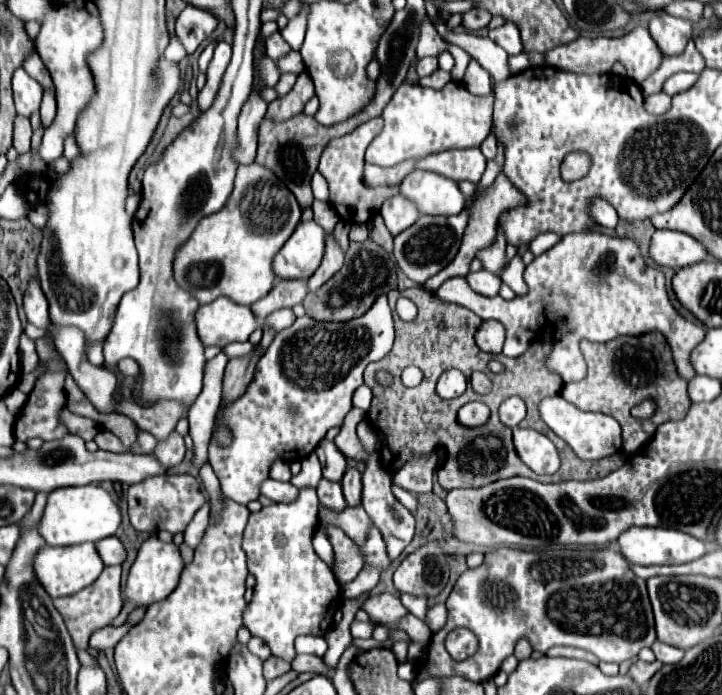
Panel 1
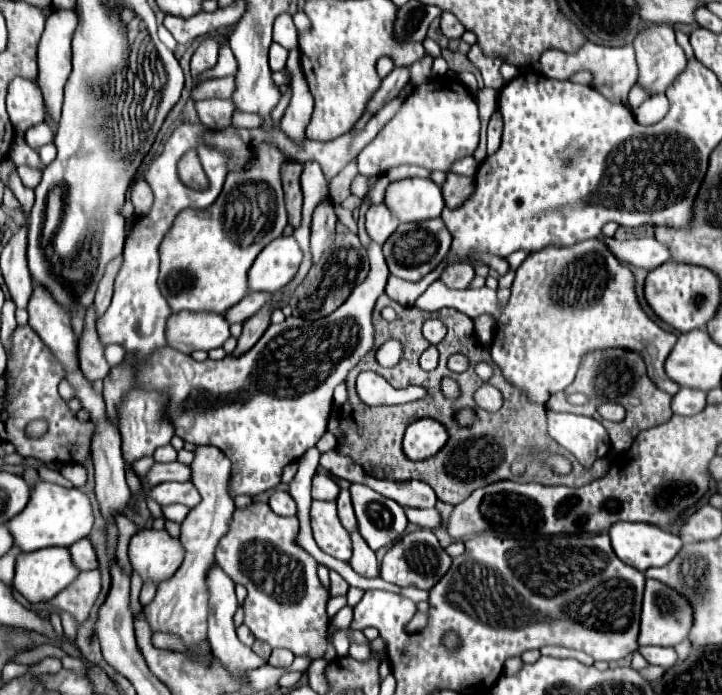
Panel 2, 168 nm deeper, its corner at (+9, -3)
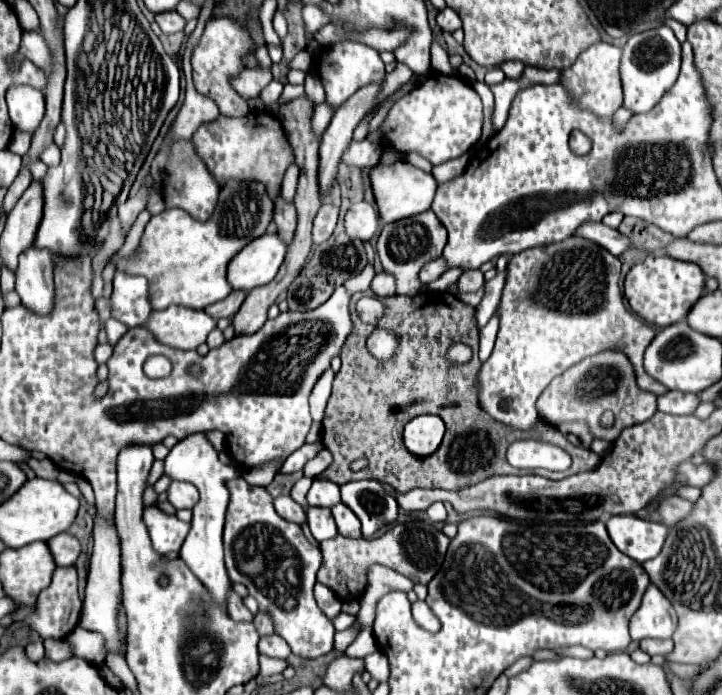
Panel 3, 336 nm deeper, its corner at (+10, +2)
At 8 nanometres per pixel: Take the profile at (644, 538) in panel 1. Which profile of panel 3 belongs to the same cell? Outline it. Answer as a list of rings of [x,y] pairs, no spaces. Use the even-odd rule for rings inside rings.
[[[634,514],[610,516],[606,520],[606,528],[616,548],[640,564],[654,558],[662,550],[668,536],[668,526],[642,520]]]

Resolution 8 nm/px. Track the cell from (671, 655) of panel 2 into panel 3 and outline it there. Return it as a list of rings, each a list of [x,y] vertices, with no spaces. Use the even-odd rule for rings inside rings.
[[[646,638],[646,640],[640,642],[640,648],[642,648],[644,652],[648,652],[650,656],[656,656],[656,654],[666,656],[666,654],[672,652],[674,642],[672,642],[672,640],[650,640],[650,638]]]

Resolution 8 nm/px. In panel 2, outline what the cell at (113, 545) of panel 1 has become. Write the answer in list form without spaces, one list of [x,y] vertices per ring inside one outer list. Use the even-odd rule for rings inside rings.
[[[87,539],[73,543],[69,547],[69,551],[71,551],[71,561],[75,563],[75,567],[79,567],[79,571],[97,569],[97,557],[95,557],[95,551]]]

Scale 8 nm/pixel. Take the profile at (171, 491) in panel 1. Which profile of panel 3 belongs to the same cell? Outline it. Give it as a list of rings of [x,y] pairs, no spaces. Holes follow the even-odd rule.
[[[172,480],[172,484],[168,486],[168,502],[174,508],[194,508],[194,504],[198,502],[198,488],[190,482]]]

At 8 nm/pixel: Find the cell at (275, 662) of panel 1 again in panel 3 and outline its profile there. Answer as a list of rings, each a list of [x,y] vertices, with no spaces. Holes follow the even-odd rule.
[[[256,614],[254,616],[254,626],[256,626],[260,636],[270,636],[274,632],[272,622],[270,622],[270,618],[266,618],[266,614]]]

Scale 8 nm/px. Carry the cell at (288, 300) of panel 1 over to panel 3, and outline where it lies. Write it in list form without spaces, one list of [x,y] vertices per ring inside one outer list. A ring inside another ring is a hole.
[[[234,290],[228,298],[224,298],[222,302],[216,302],[216,304],[210,304],[210,308],[206,308],[206,312],[212,316],[212,318],[232,318],[238,310],[240,310],[240,306],[242,306],[242,302],[246,300],[246,294],[248,292],[244,292],[244,290]]]

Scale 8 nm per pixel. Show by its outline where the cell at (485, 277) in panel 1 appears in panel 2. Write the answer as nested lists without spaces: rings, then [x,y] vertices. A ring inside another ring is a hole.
[[[451,263],[443,269],[443,275],[439,275],[439,281],[443,281],[451,289],[467,289],[473,277],[475,277],[475,271],[471,263]]]

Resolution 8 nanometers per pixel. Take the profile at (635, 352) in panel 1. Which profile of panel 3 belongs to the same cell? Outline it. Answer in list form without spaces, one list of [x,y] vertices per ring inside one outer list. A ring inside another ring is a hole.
[[[606,350],[584,358],[582,362],[574,364],[564,374],[554,378],[538,398],[536,406],[540,418],[550,422],[552,426],[558,426],[558,422],[566,420],[586,420],[594,430],[596,438],[614,442],[624,428],[646,422],[650,416],[656,414],[656,398],[656,394],[638,388],[634,368],[624,352]],[[606,410],[614,412],[614,424],[610,428],[604,428],[600,424],[600,418]]]

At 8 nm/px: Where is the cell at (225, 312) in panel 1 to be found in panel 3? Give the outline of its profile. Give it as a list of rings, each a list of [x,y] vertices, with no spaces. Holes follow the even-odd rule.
[[[168,306],[166,310],[156,310],[154,318],[150,318],[150,326],[146,328],[156,334],[162,344],[180,350],[196,350],[216,328],[216,320],[204,310]]]

